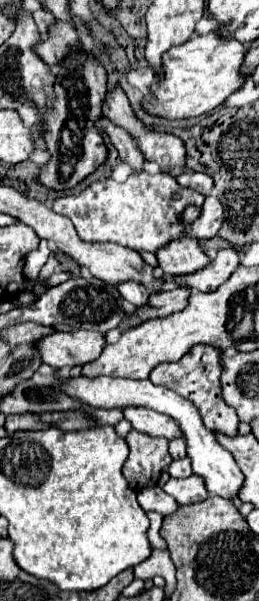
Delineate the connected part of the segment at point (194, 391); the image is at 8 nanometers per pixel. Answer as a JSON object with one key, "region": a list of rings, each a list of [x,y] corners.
{"region":[[[195,345],[179,361],[161,363],[159,367],[155,367],[151,371],[149,379],[155,385],[165,385],[165,387],[177,391],[179,395],[185,395],[189,401],[193,401],[197,405],[197,409],[201,411],[201,419],[209,430],[234,437],[237,433],[239,417],[233,411],[233,407],[229,407],[221,397],[221,381],[219,381],[221,371],[223,371],[221,351],[215,347],[209,347],[209,345]]]}

